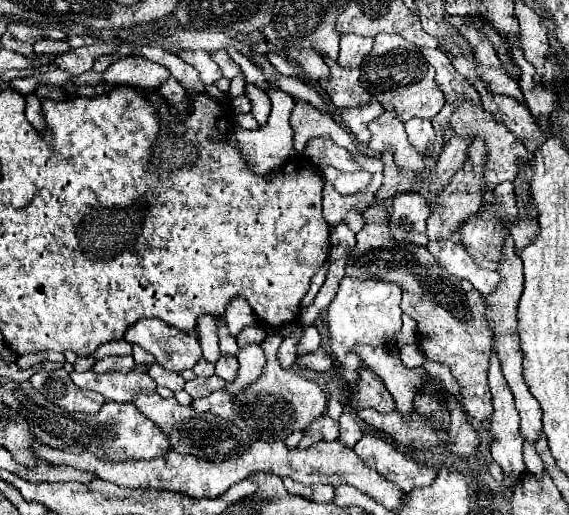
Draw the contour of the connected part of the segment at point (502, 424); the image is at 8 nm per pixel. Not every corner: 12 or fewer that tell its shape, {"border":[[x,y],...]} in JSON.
{"border":[[489,361],[493,395],[491,457],[513,477],[525,471],[519,411],[501,373]]}

